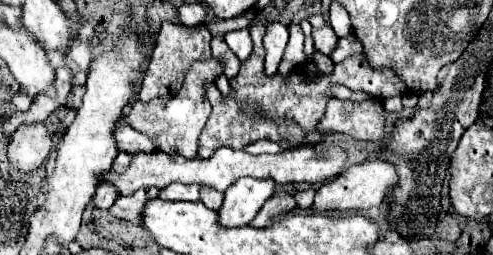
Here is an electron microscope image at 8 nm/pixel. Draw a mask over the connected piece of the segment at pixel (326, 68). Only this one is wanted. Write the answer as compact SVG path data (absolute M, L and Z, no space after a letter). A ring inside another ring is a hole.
M315 50L312 62L316 65L317 69L324 75L329 75L333 71L334 64L332 64L332 60L319 51Z

